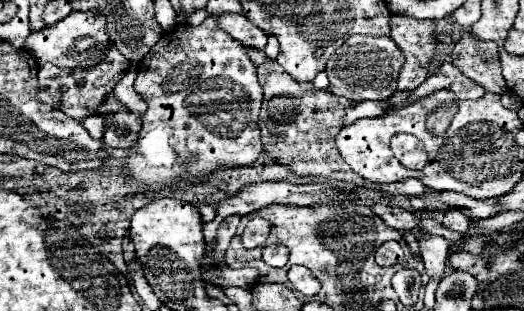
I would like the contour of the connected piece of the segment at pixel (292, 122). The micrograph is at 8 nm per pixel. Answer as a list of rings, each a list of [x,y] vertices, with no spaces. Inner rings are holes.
[[[276,62],[258,66],[258,80],[264,88],[264,102],[260,114],[264,152],[276,158],[278,164],[294,170],[298,176],[334,178],[338,182],[354,182],[356,186],[368,186],[368,180],[348,170],[334,142],[336,134],[342,128],[346,108],[354,106],[352,100],[334,96],[328,90],[316,90],[312,82],[300,84],[292,80],[292,76],[286,74]],[[288,98],[294,102],[284,102]]]

